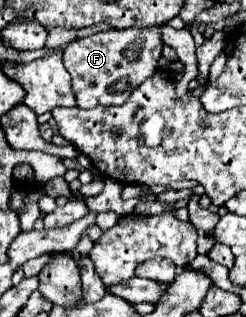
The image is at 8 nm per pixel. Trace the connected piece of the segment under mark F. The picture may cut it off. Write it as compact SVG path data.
M113 28L109 32L71 42L63 52L63 62L73 78L73 94L77 106L121 106L127 100L127 92L133 92L141 80L149 78L157 70L161 48L163 40L159 28Z

